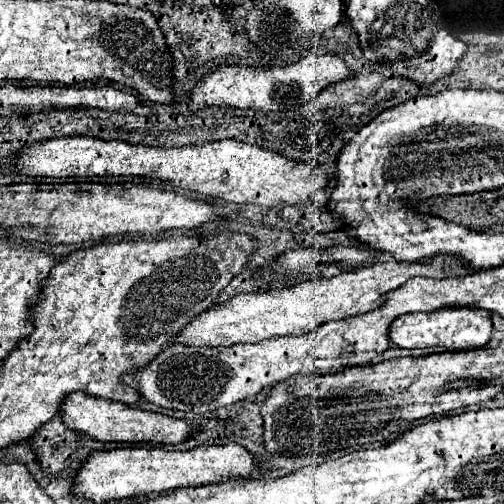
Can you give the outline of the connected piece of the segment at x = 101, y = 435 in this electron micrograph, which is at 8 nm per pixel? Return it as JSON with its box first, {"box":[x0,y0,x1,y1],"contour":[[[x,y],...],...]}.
{"box":[62,393,196,445],"contour":[[[70,393],[64,399],[62,405],[62,419],[70,429],[76,429],[80,433],[90,435],[96,441],[102,443],[158,443],[158,445],[178,445],[190,437],[190,433],[196,429],[192,423],[186,423],[184,419],[174,419],[162,413],[142,411],[124,403],[88,397],[82,393]]]}

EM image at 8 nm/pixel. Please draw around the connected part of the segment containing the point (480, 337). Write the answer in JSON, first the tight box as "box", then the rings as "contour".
{"box":[390,307,492,349],"contour":[[[444,307],[430,313],[410,313],[400,315],[390,325],[390,339],[394,345],[404,349],[428,349],[428,347],[444,347],[444,349],[468,349],[482,347],[492,337],[492,319],[484,309],[460,309],[460,307]]]}

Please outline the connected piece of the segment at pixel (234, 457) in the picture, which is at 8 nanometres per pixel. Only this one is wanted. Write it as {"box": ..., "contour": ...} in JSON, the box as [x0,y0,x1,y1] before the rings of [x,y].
{"box":[74,443,256,503],"contour":[[[228,443],[222,447],[196,447],[190,451],[166,451],[160,447],[154,449],[112,449],[96,451],[80,467],[74,481],[74,493],[82,499],[94,503],[104,503],[112,499],[140,497],[148,493],[162,493],[178,487],[198,487],[206,483],[218,483],[228,477],[246,479],[256,467],[256,459],[240,445]]]}

